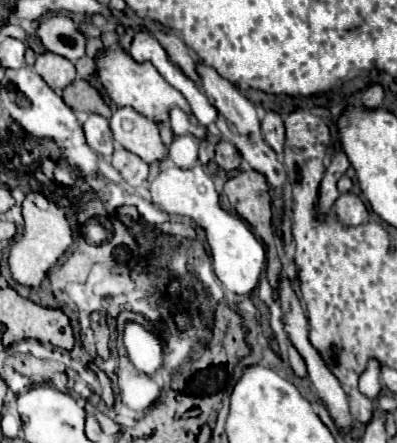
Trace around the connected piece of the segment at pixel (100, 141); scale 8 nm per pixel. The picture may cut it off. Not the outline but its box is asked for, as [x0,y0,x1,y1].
[83,114,113,158]

